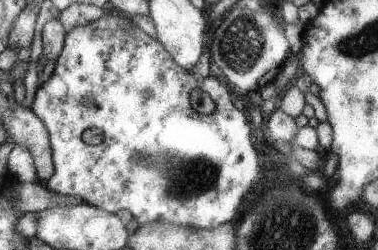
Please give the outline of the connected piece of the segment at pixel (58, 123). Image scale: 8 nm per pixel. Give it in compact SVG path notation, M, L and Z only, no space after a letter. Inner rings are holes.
M76 25L72 27L70 30L67 31L65 36L65 42L63 45L62 53L60 57L56 60L55 63L55 70L50 79L47 82L44 82L39 88L38 92L36 92L36 96L34 96L34 102L32 104L32 111L42 120L42 123L45 124L46 130L49 132L49 141L52 143L52 150L53 150L53 166L54 166L54 175L47 181L44 185L51 191L56 192L60 195L66 195L70 197L80 196L84 202L88 202L88 205L96 206L105 212L111 213L116 215L116 212L119 210L128 210L134 219L138 222L139 225L150 225L154 222L163 222L169 223L172 225L179 225L179 226L186 226L191 228L198 228L198 229L212 229L216 228L216 226L221 226L222 224L232 222L232 220L236 220L236 216L240 214L240 210L242 210L242 198L250 192L250 188L252 186L256 186L256 183L263 182L264 174L260 172L260 168L256 166L256 148L254 148L254 144L252 144L252 128L250 128L250 122L248 122L248 118L246 118L246 114L244 112L240 112L234 104L232 104L232 94L230 94L230 90L222 84L222 80L220 78L208 76L208 78L204 78L204 80L196 80L194 78L194 74L188 74L186 70L180 68L178 64L174 64L174 60L172 56L164 50L164 46L160 44L160 42L156 42L156 40L152 40L148 34L144 34L140 28L136 28L136 30L122 30L122 28L116 28L116 30L98 30L98 28L92 28L92 26L83 25ZM193 91L202 91L204 94L208 94L210 98L214 101L216 105L216 110L214 110L214 114L210 114L210 116L205 116L204 114L199 114L192 108L190 104L190 96ZM91 128L99 128L104 136L102 142L96 146L88 146L82 140L82 134L85 130Z

